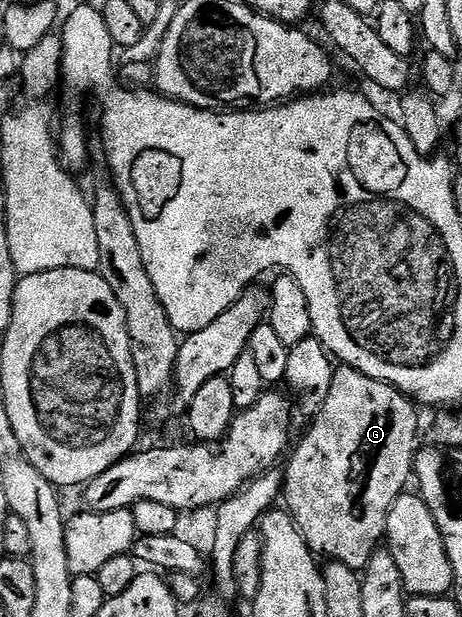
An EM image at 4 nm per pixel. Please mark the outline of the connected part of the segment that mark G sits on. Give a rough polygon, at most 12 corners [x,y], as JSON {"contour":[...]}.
{"contour":[[338,366],[283,467],[314,556],[361,573],[417,462],[417,411]]}

